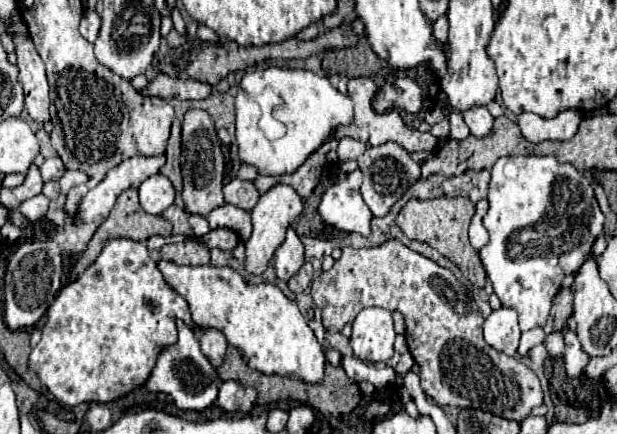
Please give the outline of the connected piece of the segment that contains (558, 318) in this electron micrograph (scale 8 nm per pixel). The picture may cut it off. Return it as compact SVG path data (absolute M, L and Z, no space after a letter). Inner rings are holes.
M560 289L558 291L558 295L554 297L554 303L552 303L550 319L544 325L546 333L552 333L554 329L560 329L562 325L566 325L566 319L572 313L572 299L574 299L574 295L572 295L570 289Z

